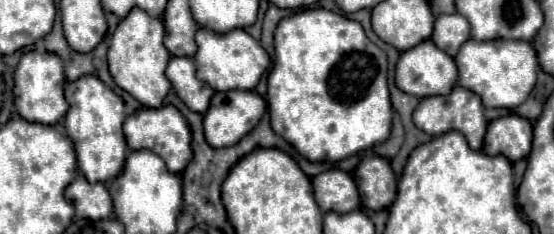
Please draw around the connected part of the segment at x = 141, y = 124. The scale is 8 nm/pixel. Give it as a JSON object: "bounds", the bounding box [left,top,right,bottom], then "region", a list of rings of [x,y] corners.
{"bounds":[123,106,191,174],"region":[[[163,106],[163,108],[141,108],[139,112],[131,114],[125,124],[123,132],[127,138],[127,146],[131,150],[151,150],[159,154],[165,160],[167,170],[173,174],[181,174],[191,160],[191,130],[187,120],[181,116],[181,112],[175,106]]]}

